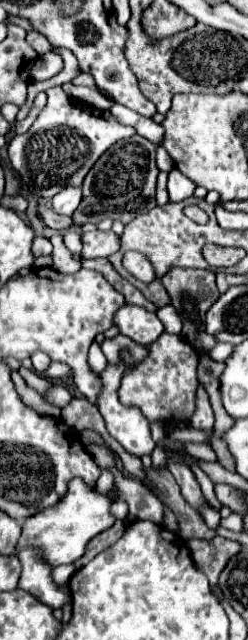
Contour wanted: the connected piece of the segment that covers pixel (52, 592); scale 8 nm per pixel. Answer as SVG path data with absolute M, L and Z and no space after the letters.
M21 547L17 553L23 571L19 579L19 587L35 595L39 601L47 603L51 609L61 609L63 605L71 603L71 595L63 591L55 581L53 581L53 567L41 561L41 549L37 547Z

